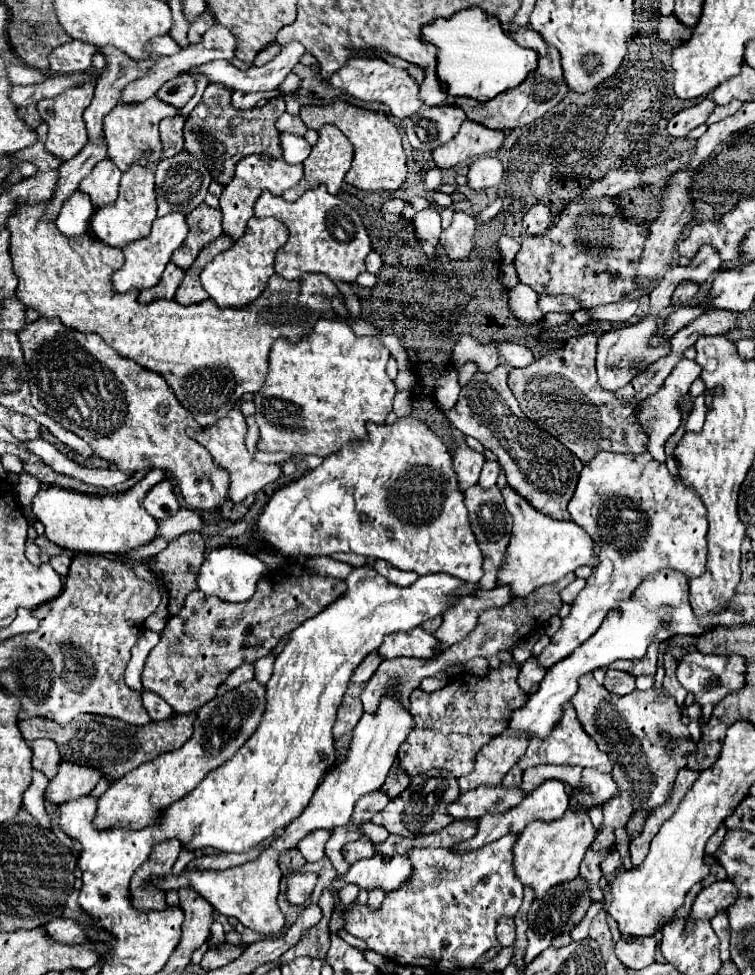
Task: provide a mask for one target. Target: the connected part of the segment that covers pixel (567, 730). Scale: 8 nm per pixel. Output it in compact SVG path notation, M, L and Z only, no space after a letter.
M569 704L565 706L567 710L563 712L563 718L561 722L557 724L555 732L551 732L551 736L547 736L545 740L539 740L539 738L533 738L529 742L529 748L527 752L519 758L519 766L525 770L525 768L531 768L531 766L537 766L537 764L569 764L569 766L581 766L581 768L595 768L599 772L611 772L613 764L609 762L607 754L601 752L597 748L597 744L587 736L587 732L583 730L583 726L579 724L579 718L577 718L577 712L575 708Z

